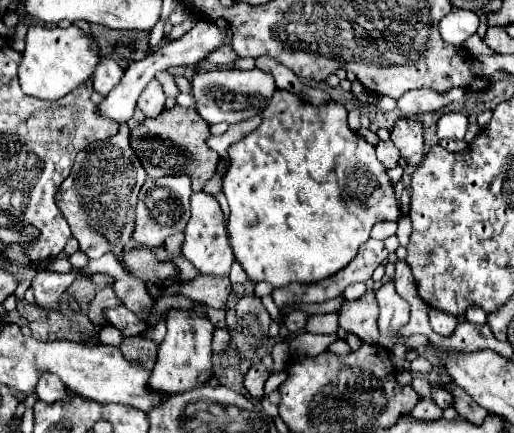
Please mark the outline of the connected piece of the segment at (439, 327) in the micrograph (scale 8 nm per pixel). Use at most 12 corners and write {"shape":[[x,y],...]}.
{"shape":[[430,309],[430,327],[438,335],[452,335],[458,325],[454,315]]}

